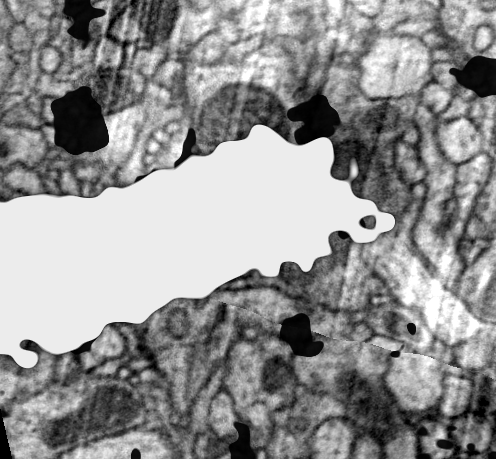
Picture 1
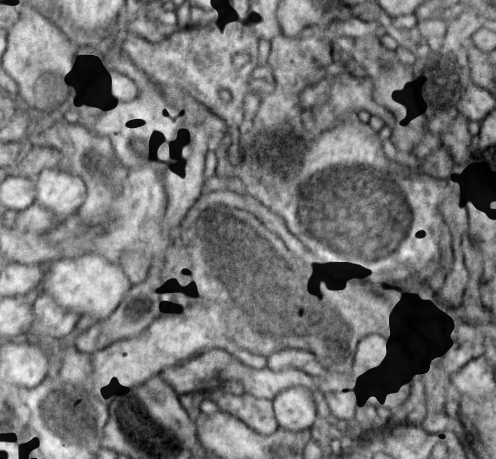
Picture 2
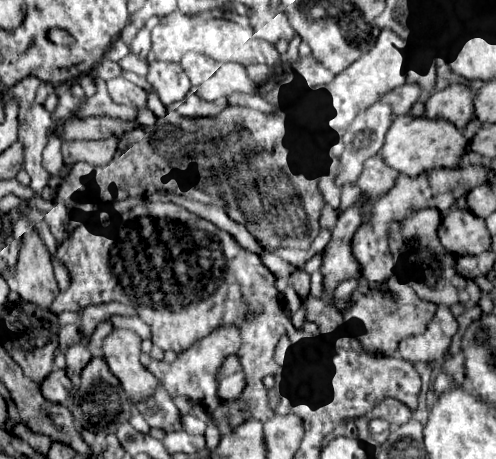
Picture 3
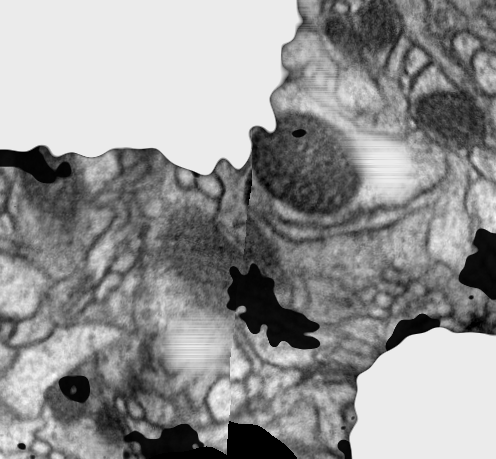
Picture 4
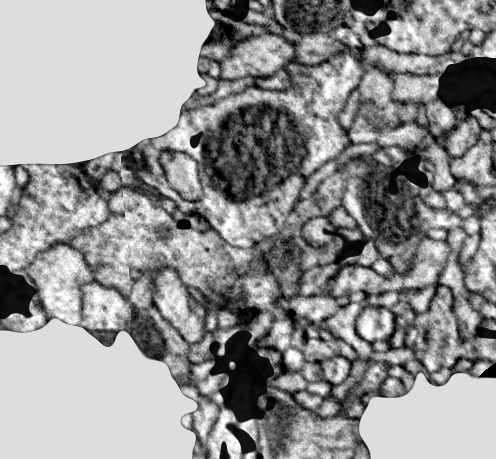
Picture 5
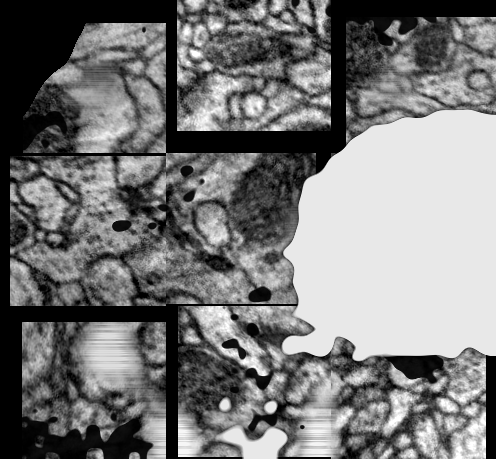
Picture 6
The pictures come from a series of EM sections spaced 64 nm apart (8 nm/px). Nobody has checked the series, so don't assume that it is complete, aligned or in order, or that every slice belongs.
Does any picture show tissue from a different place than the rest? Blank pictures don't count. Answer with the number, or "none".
none

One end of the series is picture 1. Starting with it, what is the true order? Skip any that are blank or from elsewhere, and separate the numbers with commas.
1, 2, 3, 4, 5, 6

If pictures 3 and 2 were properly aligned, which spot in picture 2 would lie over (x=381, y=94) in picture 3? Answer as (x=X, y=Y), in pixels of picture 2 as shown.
(x=116, y=344)

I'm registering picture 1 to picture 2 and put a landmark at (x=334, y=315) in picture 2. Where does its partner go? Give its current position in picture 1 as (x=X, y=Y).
(x=349, y=129)

